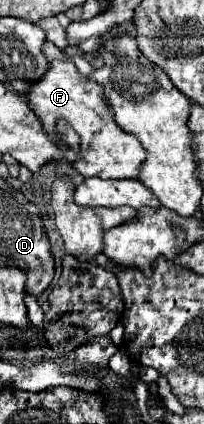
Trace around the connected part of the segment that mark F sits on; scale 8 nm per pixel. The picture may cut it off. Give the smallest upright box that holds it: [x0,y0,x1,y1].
[28,61,146,179]

